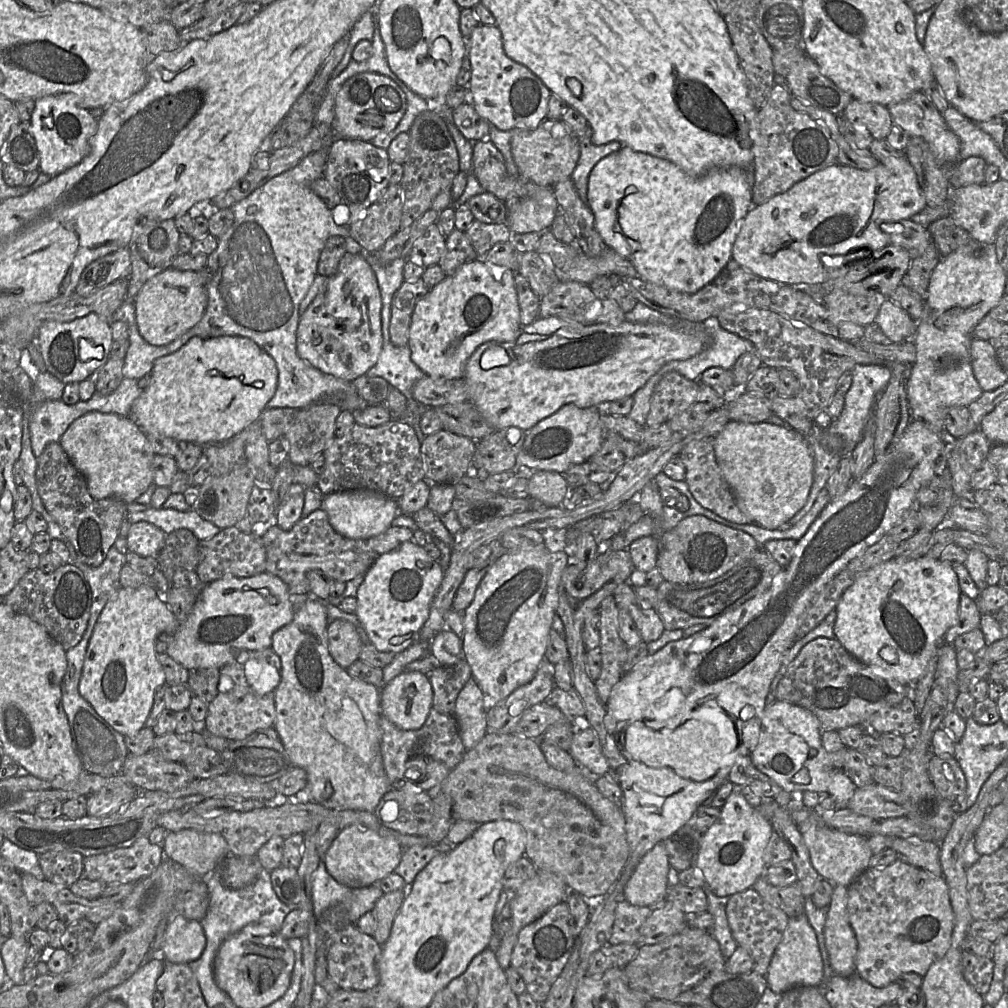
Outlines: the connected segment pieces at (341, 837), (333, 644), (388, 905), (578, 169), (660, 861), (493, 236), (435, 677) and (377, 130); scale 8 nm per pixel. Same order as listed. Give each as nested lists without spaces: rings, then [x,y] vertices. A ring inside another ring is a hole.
[[[352,825],[339,830],[322,861],[337,882],[350,888],[362,888],[378,884],[393,873],[403,856],[403,850],[392,835],[383,835],[364,826]]]
[[[335,619],[327,626],[328,651],[333,660],[348,669],[359,660],[363,643],[356,627],[347,620]]]
[[[405,883],[403,889],[384,894],[377,900],[372,909],[376,919],[376,930],[373,937],[381,947],[389,938],[395,916],[402,906],[410,887],[411,885]]]
[[[588,123],[585,132],[578,137],[580,155],[570,177],[579,197],[586,205],[588,205],[587,187],[591,170],[601,159],[622,148],[622,144],[618,141],[612,141],[604,145],[594,145],[592,136],[593,130]]]
[[[664,842],[657,843],[639,862],[624,890],[624,900],[637,906],[659,906],[666,900],[670,864]]]
[[[474,220],[465,232],[471,245],[482,259],[497,243],[510,242],[512,231],[506,223],[486,224]]]
[[[465,658],[450,666],[438,666],[429,673],[433,689],[433,708],[440,713],[454,715],[460,691],[472,677]]]
[[[363,72],[348,79],[335,99],[334,129],[342,139],[373,140],[379,134],[392,132],[407,110],[403,90],[388,76]]]

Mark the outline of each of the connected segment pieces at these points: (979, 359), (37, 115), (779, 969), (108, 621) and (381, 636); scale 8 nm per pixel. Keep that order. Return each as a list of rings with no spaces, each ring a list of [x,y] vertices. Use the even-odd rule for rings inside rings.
[[[973,339],[970,354],[974,377],[983,392],[993,391],[1007,382],[996,347],[991,342]]]
[[[71,94],[35,100],[30,125],[39,153],[40,172],[52,178],[79,164],[90,153],[90,140],[97,131],[97,120],[89,109],[79,106],[79,99]]]
[[[805,912],[789,918],[782,940],[771,958],[766,980],[775,993],[784,993],[795,986],[819,986],[822,983],[823,961],[816,933]]]
[[[142,585],[137,588],[120,587],[103,608],[88,643],[79,693],[113,729],[123,736],[134,736],[145,726],[157,689],[167,683],[165,673],[157,660],[155,642],[162,633],[172,635],[180,623],[153,585]]]
[[[413,540],[379,556],[366,572],[356,596],[356,615],[370,643],[381,652],[397,655],[417,642],[419,632],[429,618],[443,573],[439,561],[431,558],[424,547]]]

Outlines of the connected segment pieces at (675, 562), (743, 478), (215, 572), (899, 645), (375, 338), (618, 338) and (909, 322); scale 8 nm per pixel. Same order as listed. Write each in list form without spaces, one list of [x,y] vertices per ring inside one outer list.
[[[692,515],[661,535],[656,568],[667,582],[699,584],[724,575],[753,555],[757,549],[758,544],[747,533],[701,515]]]
[[[730,421],[714,437],[713,446],[722,476],[732,490],[738,508],[750,519],[750,524],[778,529],[804,506],[813,482],[813,457],[806,438],[798,431],[769,422]]]
[[[235,526],[221,529],[214,537],[200,541],[200,562],[195,572],[205,584],[222,578],[251,577],[266,572],[266,550],[262,537],[243,533]]]
[[[925,555],[911,560],[893,558],[862,573],[844,592],[835,607],[835,639],[877,674],[912,685],[925,674],[930,660],[938,656],[946,632],[958,623],[960,594],[958,577],[950,563]]]
[[[346,253],[338,271],[329,277],[300,316],[297,354],[323,373],[345,381],[366,374],[383,347],[382,299],[375,272],[362,254]]]
[[[558,317],[538,318],[533,323],[522,326],[518,337],[513,342],[498,343],[489,341],[480,345],[468,359],[465,366],[464,379],[469,388],[469,401],[479,410],[484,419],[493,429],[505,429],[517,427],[524,431],[531,429],[539,421],[549,417],[562,406],[574,404],[580,408],[598,407],[603,408],[608,403],[625,397],[633,396],[634,393],[651,378],[663,365],[674,360],[686,360],[703,350],[709,342],[709,334],[706,324],[679,321],[676,326],[668,326],[660,323],[633,323],[625,320],[618,326],[606,323],[581,324],[577,321],[561,319]]]
[[[886,298],[879,308],[874,325],[883,333],[888,342],[902,343],[912,340],[917,322],[898,304]]]

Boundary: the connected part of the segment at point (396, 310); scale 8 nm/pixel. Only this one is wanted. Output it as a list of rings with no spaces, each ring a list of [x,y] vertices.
[[[423,279],[410,283],[404,281],[394,293],[391,303],[389,334],[391,342],[398,347],[408,345],[411,317],[416,303],[430,291]]]

